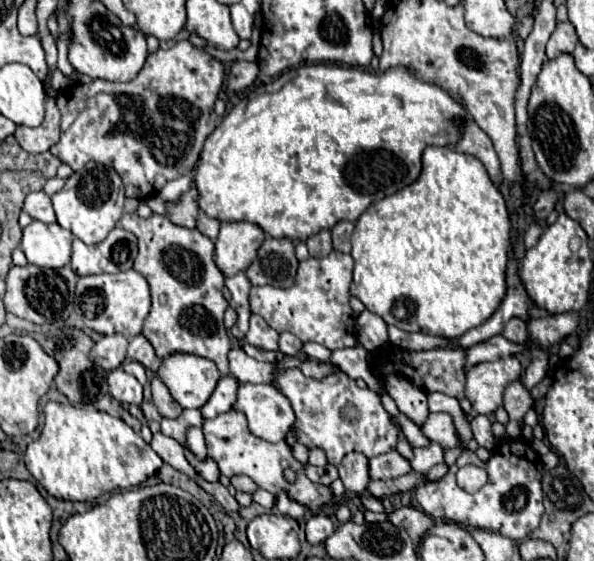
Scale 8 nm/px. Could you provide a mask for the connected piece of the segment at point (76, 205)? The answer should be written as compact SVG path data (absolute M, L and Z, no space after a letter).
M87 163L81 171L75 171L65 181L65 187L57 191L51 201L57 215L57 223L63 229L71 231L75 237L79 237L83 243L95 245L103 241L115 227L115 223L121 219L125 189L121 177L113 167L105 167L101 163Z

